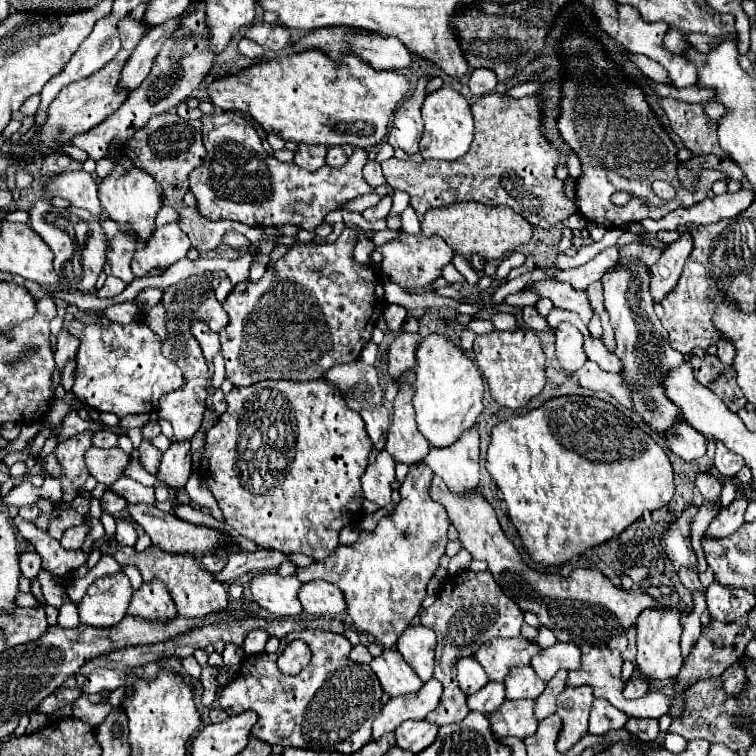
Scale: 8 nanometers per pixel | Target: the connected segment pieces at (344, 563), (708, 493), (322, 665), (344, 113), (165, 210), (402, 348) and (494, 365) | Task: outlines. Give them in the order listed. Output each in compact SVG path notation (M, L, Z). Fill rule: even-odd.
M412 465L400 487L400 503L390 515L380 519L374 531L360 533L360 539L352 547L338 545L338 551L324 561L296 569L296 577L302 583L324 579L338 585L344 591L352 621L370 633L380 647L394 647L410 621L418 615L420 603L426 597L426 585L434 577L440 557L446 551L450 521L446 509L430 499L430 481L430 467Z
M700 471L696 475L696 487L700 489L700 493L706 499L716 499L722 491L722 481L716 475L712 475L710 471Z
M304 629L300 633L288 633L284 639L280 639L280 647L276 653L272 655L260 653L260 655L244 657L244 663L240 663L238 675L218 693L218 705L228 715L236 715L246 709L256 711L258 721L252 727L252 735L270 745L306 747L314 751L340 751L344 755L350 755L370 741L372 721L376 719L382 707L380 703L382 687L378 683L378 677L374 675L370 665L352 663L352 659L348 657L350 649L352 645L344 635L336 635L336 633L328 633L320 629ZM294 639L302 639L312 649L312 661L298 675L284 675L278 669L276 659L284 651L284 647Z
M304 51L288 55L286 59L280 61L264 61L236 75L216 79L208 85L210 101L216 107L220 107L222 111L248 113L266 133L274 133L284 141L324 145L324 147L352 145L362 149L374 147L384 139L388 121L396 105L406 97L408 91L410 83L402 73L376 71L366 63L360 63L360 59L356 59L354 55L342 55L338 61L332 61L320 51Z
M163 206L158 212L158 215L156 217L154 230L167 223L177 222L177 221L178 221L177 212L169 206Z
M402 331L388 349L388 375L392 381L398 381L406 371L414 371L416 363L416 347L420 343L418 333Z
M518 329L480 335L474 341L474 355L482 377L488 381L492 399L502 407L520 409L544 387L544 351L534 331Z

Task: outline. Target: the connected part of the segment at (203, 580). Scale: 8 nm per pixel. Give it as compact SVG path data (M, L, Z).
M106 541L102 545L102 551L110 553L120 565L136 565L142 573L144 583L148 583L152 579L162 581L166 585L166 589L170 591L170 597L174 599L174 605L176 605L180 617L204 619L206 615L214 615L214 613L220 613L220 611L228 609L228 591L226 591L226 587L222 583L214 581L208 571L196 567L192 555L184 557L184 555L164 553L154 545L150 545L146 551L138 553L138 551L134 551L134 547L124 547L124 545L118 545L116 541Z

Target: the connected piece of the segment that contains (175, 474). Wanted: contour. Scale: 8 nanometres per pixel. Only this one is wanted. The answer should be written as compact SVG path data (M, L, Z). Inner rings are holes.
M172 441L170 449L162 455L156 479L164 483L164 487L178 493L190 477L190 441L178 443Z

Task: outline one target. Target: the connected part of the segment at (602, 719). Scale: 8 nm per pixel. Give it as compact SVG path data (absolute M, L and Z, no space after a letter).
M594 699L590 711L590 733L596 737L604 737L608 731L618 731L628 721L628 715L618 711L606 699Z

